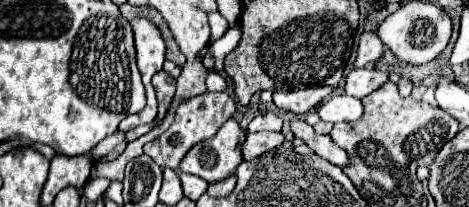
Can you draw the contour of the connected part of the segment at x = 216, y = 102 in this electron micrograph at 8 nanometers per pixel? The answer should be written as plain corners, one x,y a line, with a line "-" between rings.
208,92
208,94
202,94
202,96
196,96
196,98
190,98
186,102
182,102
176,110
176,118
174,118
174,124
164,132
160,134
156,140
148,142
144,146
144,154
148,154
160,168
172,168
174,172
178,172
178,166
182,162
182,158
188,154
188,150
202,142
202,140
208,140
208,138
214,138
218,128
236,116
236,100
226,94
226,92

